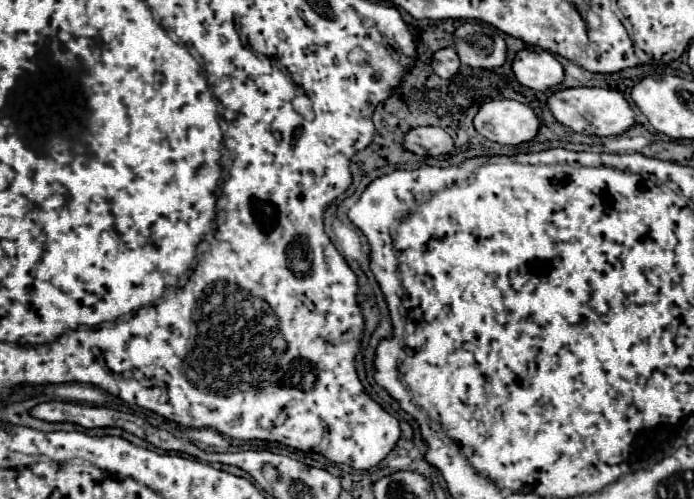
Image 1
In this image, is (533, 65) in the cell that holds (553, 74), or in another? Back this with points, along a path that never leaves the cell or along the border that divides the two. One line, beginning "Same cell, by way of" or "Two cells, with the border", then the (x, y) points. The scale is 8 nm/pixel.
Same cell, by way of (544, 68)

